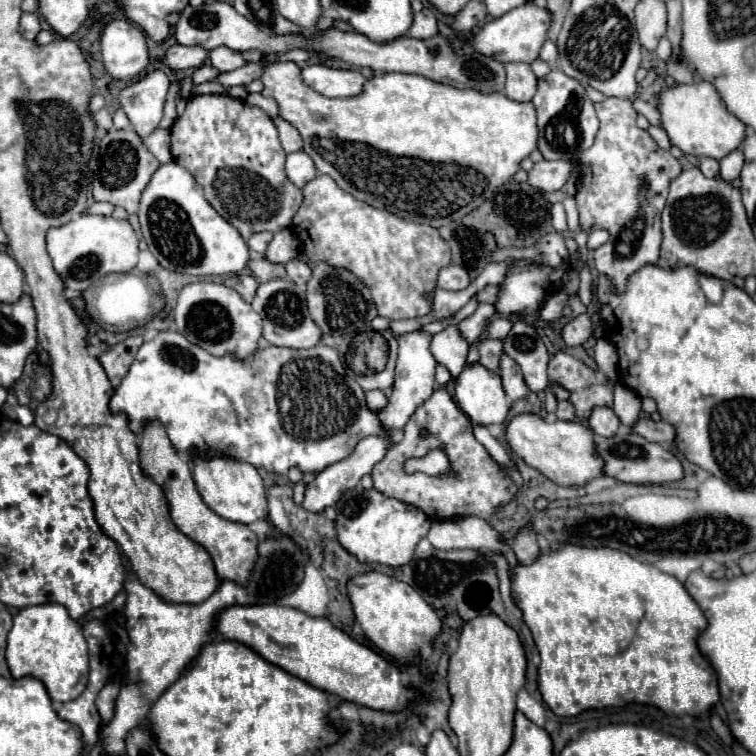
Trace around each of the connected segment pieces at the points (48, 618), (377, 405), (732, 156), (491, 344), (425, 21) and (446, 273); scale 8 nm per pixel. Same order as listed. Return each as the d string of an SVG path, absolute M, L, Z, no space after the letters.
M31 605L13 619L13 629L7 637L7 665L15 679L35 677L43 681L51 701L73 701L87 685L87 641L79 623L69 617L63 605Z
M367 391L365 399L367 399L369 409L373 409L373 411L381 411L387 405L387 397L383 391Z
M735 149L735 151L731 151L729 155L725 155L725 157L719 161L719 163L721 163L721 173L719 173L721 179L733 181L735 177L739 177L743 161L745 161L745 157L743 157L741 149Z
M483 339L479 345L479 363L491 371L497 371L499 355L503 351L503 343L499 339Z
M425 7L413 15L413 25L409 29L409 37L429 39L433 35L437 35L437 17L431 7Z
M449 265L445 269L439 271L439 279L437 279L437 287L445 289L445 291L461 291L469 285L469 275L463 267L459 265Z

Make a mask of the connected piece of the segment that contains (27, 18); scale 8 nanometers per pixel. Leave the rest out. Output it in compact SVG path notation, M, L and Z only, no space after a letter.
M23 13L19 25L21 25L21 33L25 39L35 39L41 31L41 23L39 23L37 13Z

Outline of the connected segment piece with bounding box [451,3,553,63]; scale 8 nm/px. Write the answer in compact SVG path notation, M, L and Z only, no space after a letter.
M527 3L517 9L511 9L499 19L489 21L485 27L481 27L477 35L471 35L471 39L465 37L465 41L459 41L459 37L453 37L451 41L459 53L481 53L501 63L511 63L511 61L533 63L535 59L539 59L539 51L547 39L551 19L553 19L553 13L549 13L549 9L539 9L537 5Z

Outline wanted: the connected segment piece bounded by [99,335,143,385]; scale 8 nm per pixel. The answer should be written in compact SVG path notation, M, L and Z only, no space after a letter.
M139 335L129 337L99 357L99 361L105 367L113 385L119 385L121 377L125 377L125 373L129 371L129 365L135 361L135 355L137 355L137 349L141 347L141 343L143 343L143 339Z

